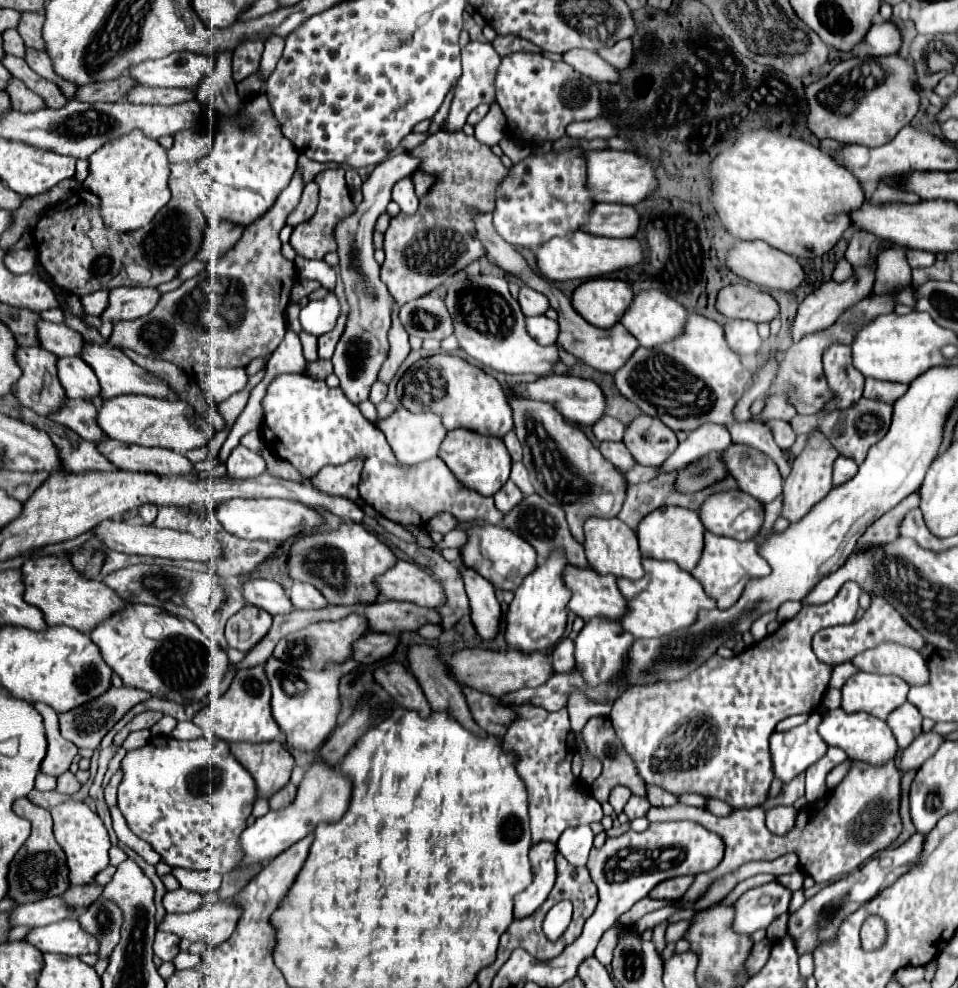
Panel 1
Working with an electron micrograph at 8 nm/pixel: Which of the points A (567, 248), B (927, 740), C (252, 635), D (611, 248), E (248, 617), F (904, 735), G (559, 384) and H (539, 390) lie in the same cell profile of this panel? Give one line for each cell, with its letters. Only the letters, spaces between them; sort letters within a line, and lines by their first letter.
A D
B
C E
F
G H

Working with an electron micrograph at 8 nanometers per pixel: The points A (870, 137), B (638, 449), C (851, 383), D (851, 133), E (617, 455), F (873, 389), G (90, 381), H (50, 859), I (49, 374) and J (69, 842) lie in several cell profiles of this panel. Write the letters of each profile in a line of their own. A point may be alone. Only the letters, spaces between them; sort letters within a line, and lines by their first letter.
A D
B
C
E
F
G
H
I
J

